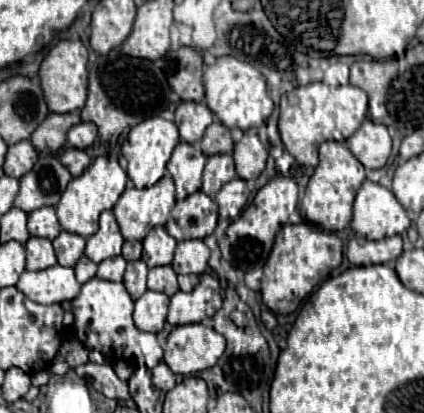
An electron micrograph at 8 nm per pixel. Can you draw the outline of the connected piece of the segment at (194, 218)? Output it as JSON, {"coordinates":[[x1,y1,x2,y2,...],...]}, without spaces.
{"coordinates":[[199,190,185,200,177,200,165,228,175,240,183,238,201,240,215,230,215,224,217,224,217,206,207,194]]}

